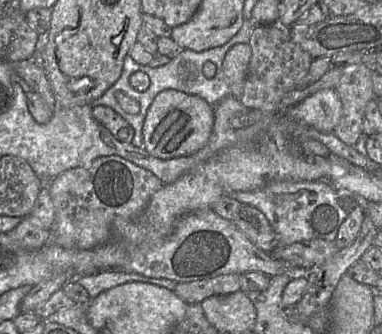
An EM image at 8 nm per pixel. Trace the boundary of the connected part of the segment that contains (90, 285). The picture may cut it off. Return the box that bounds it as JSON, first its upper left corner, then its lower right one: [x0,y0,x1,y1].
[70,270,178,298]

